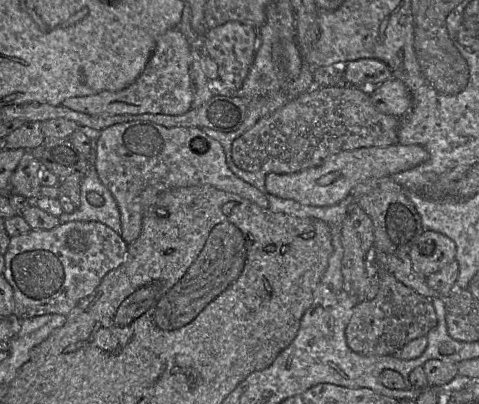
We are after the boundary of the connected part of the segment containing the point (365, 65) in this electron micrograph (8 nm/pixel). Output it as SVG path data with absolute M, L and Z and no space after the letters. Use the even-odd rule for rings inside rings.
M361 59L340 67L346 82L359 88L375 87L393 79L389 66L377 59Z

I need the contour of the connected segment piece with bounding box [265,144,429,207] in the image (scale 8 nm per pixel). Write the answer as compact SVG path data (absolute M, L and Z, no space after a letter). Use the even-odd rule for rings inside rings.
M395 144L387 147L363 147L332 155L320 166L296 173L266 174L265 187L272 195L294 200L303 205L332 206L351 195L352 190L363 181L392 176L422 164L428 159L428 151L420 145Z

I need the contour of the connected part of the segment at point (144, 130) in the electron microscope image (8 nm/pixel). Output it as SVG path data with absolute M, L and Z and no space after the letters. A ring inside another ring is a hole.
M132 121L107 127L94 135L94 168L102 184L113 195L120 213L121 237L129 245L140 235L144 210L159 193L175 188L210 185L219 190L237 194L268 209L265 195L254 186L237 177L228 167L222 145L195 127L168 128L151 121Z

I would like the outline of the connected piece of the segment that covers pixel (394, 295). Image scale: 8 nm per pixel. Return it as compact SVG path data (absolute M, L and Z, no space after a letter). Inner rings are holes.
M379 271L379 291L371 299L358 302L345 330L348 346L363 356L394 355L413 339L425 336L437 325L431 300L398 281L387 271Z

